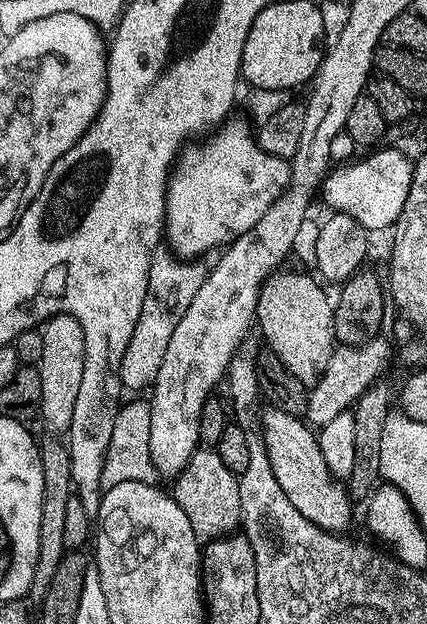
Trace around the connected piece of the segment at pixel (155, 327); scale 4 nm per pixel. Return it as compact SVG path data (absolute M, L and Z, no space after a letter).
M158 247L154 252L147 294L143 298L143 310L121 359L121 382L128 391L130 388L133 394L137 394L140 393L137 392L140 388L148 389L157 383L163 354L167 354L167 342L171 342L171 334L175 332L175 326L179 326L179 318L187 314L187 306L191 306L191 298L195 298L195 290L203 286L206 275L206 265L179 257L168 247Z

